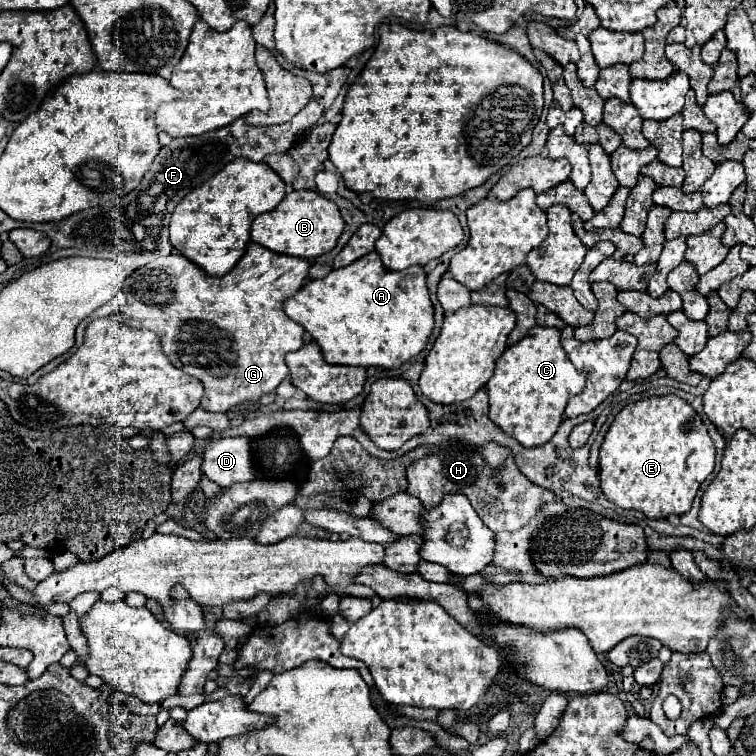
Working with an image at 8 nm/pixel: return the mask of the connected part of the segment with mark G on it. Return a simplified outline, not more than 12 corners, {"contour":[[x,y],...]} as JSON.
{"contour":[[254,241],[224,277],[172,253],[114,317],[154,331],[206,411],[288,377],[306,259]]}

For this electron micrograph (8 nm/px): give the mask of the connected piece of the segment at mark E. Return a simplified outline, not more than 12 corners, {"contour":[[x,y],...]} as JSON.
{"contour":[[678,395],[626,405],[600,449],[608,501],[690,511],[714,441]]}

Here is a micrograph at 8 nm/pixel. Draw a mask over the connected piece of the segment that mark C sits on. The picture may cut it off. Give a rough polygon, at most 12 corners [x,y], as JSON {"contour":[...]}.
{"contour":[[536,325],[498,357],[488,417],[544,445],[586,375]]}

